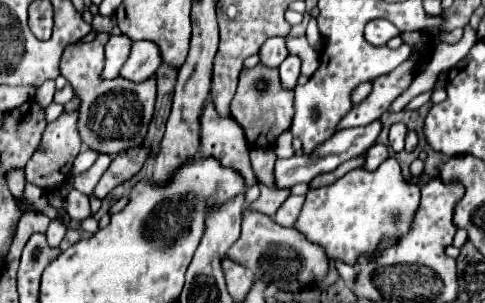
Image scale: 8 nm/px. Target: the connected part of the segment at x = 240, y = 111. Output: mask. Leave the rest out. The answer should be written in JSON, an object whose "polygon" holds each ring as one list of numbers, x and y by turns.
{"polygon":[[258,63,252,69,246,69,246,73,242,73,240,77,240,85,238,91,230,103,230,117,244,129,246,133,246,141,252,149,268,149,274,147,276,139,290,129,292,125,292,117,294,117,294,91,292,89,284,89,278,77,278,69,276,75,270,75,270,83,268,83,268,91,258,93,254,89,254,83,260,75,266,75,266,65]]}

